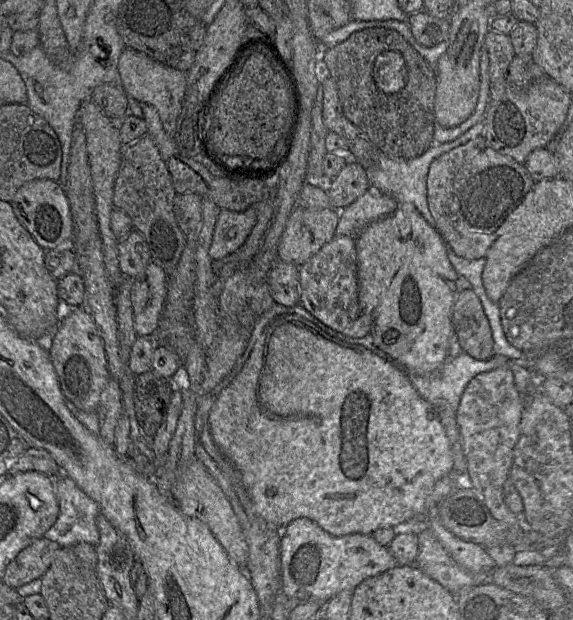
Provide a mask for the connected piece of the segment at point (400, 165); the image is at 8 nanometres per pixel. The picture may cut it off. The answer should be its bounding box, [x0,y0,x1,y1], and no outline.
[366,116,485,228]

